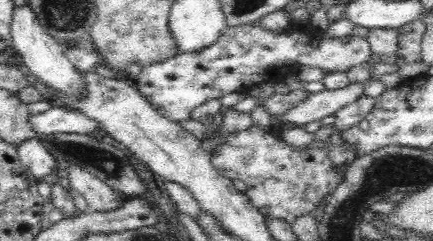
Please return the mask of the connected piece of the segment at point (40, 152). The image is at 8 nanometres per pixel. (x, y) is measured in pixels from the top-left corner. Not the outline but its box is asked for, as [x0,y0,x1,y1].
[16,137,58,182]

